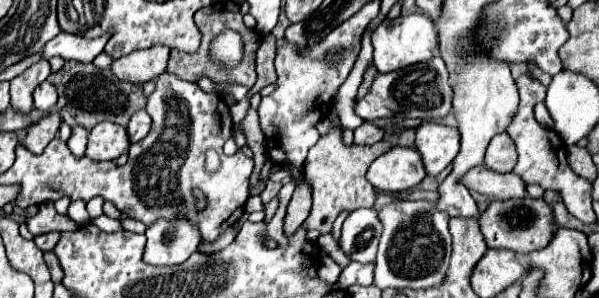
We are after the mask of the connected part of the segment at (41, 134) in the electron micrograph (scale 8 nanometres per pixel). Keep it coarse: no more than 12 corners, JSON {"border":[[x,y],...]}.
{"border":[[57,112],[27,128],[21,144],[41,154],[57,136],[61,116]]}

